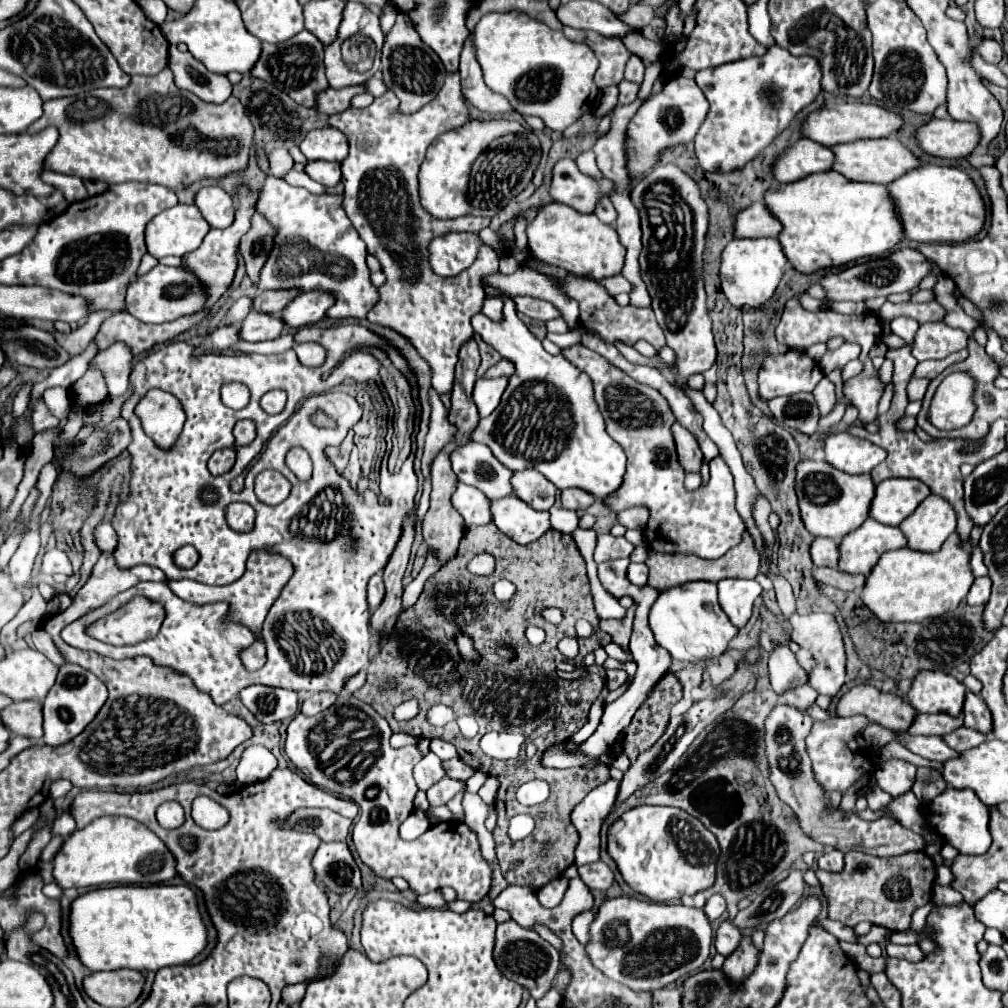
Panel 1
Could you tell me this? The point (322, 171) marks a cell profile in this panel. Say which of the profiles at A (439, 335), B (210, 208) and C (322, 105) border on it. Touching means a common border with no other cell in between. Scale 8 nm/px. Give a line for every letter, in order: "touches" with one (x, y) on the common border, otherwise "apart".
A: touches (341, 172)
B: apart
C: apart

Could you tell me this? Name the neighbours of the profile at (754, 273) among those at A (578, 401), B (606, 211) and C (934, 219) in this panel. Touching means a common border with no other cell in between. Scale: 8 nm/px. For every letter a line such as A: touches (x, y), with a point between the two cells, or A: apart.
A: apart
B: apart
C: apart

